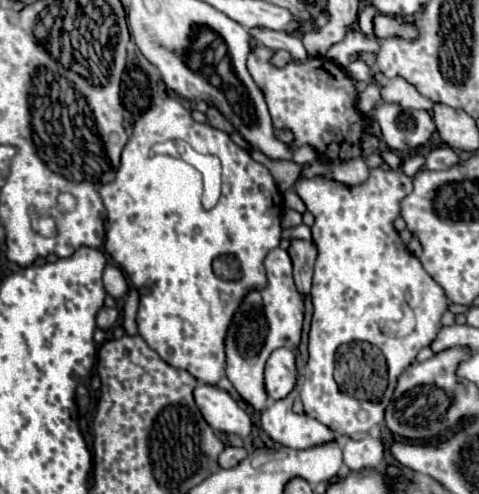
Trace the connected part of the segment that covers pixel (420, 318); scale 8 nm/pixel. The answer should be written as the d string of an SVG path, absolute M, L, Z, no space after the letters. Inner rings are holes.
M372 169L366 183L348 187L334 179L314 177L310 179L310 199L312 199L312 237L318 249L318 259L313 270L312 323L308 331L308 363L302 369L302 391L300 399L304 403L304 413L324 423L332 433L340 437L360 437L370 431L370 427L384 421L384 409L392 399L396 381L400 373L416 359L416 353L430 345L438 331L442 329L442 315L448 311L448 299L444 289L424 271L418 257L406 251L400 233L394 229L394 219L400 217L400 201L412 191L412 177L398 171ZM368 341L376 347L384 347L388 361L388 389L380 401L380 407L370 401L358 401L338 391L332 377L336 365L336 349L342 343Z

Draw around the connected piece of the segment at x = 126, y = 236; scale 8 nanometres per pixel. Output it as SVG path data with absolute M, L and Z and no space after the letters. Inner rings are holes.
M168 97L162 105L148 109L134 125L134 133L122 151L120 169L116 179L100 189L102 201L108 209L108 231L104 249L122 267L128 279L142 291L138 307L138 331L144 341L154 349L160 359L170 367L192 373L200 383L216 385L224 377L226 353L224 339L232 323L234 313L244 301L246 293L266 287L264 257L281 241L280 205L282 197L270 171L256 163L244 149L240 149L224 131L212 129L210 125L196 123L190 113L180 105L178 99ZM182 139L200 153L214 153L222 161L222 197L214 209L202 209L204 177L186 161L170 155L150 157L150 149L158 141ZM218 253L236 255L240 261L242 277L238 281L218 279L212 271L212 261Z

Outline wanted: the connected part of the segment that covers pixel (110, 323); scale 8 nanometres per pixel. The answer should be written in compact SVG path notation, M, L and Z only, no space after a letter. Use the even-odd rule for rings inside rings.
M102 307L98 311L98 315L96 315L96 325L102 331L112 329L116 325L116 321L118 321L118 311L116 309L110 309L110 307Z

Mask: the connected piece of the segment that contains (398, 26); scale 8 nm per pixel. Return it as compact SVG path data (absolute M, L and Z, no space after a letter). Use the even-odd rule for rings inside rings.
M376 13L372 19L374 35L378 39L390 39L390 37L402 37L408 41L414 41L418 37L416 23L408 23L402 17L390 17L384 13Z

